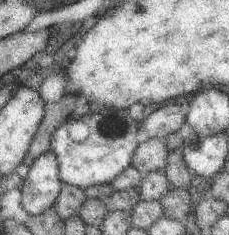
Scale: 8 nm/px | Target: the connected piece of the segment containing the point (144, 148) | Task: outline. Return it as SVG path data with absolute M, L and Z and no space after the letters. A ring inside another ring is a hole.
M150 137L135 148L129 160L129 165L142 175L153 170L162 169L165 165L167 151L163 139Z

